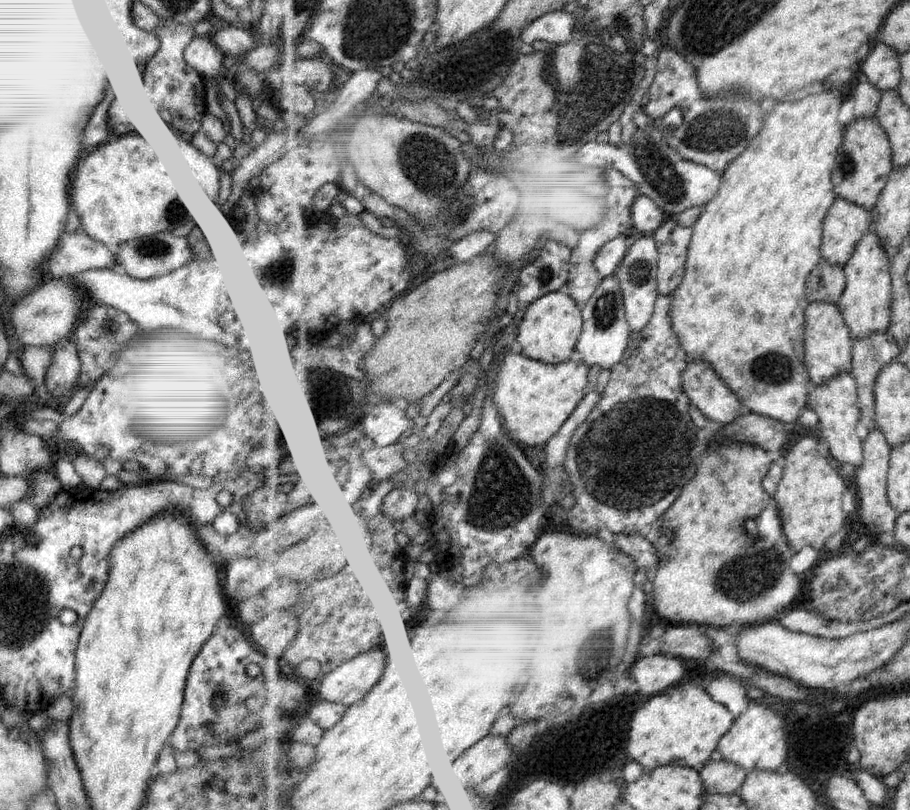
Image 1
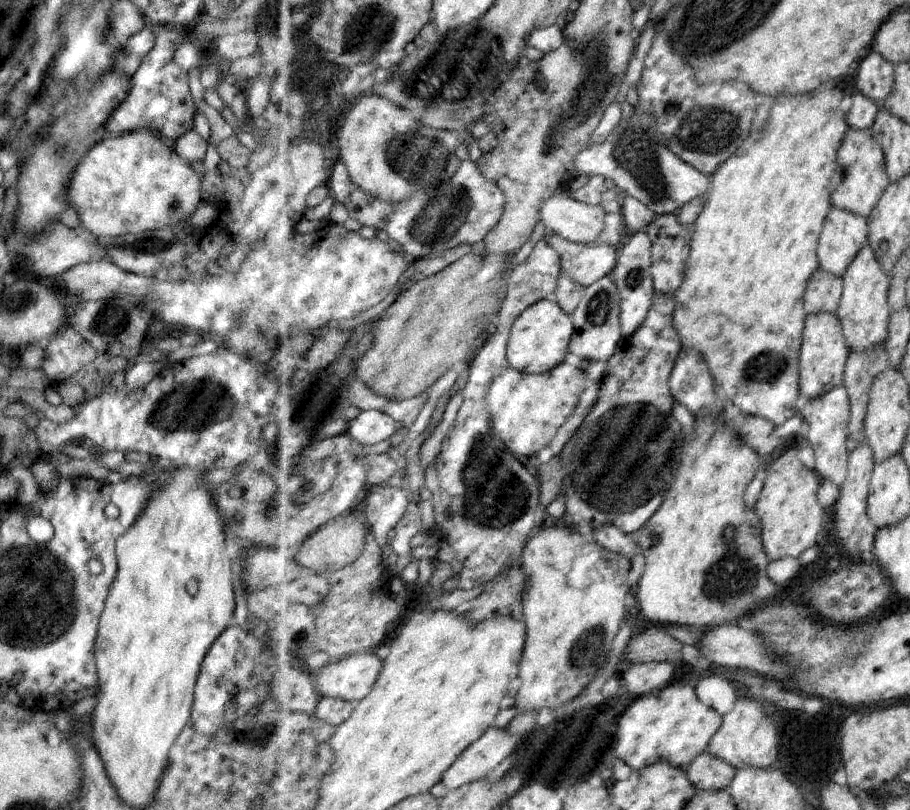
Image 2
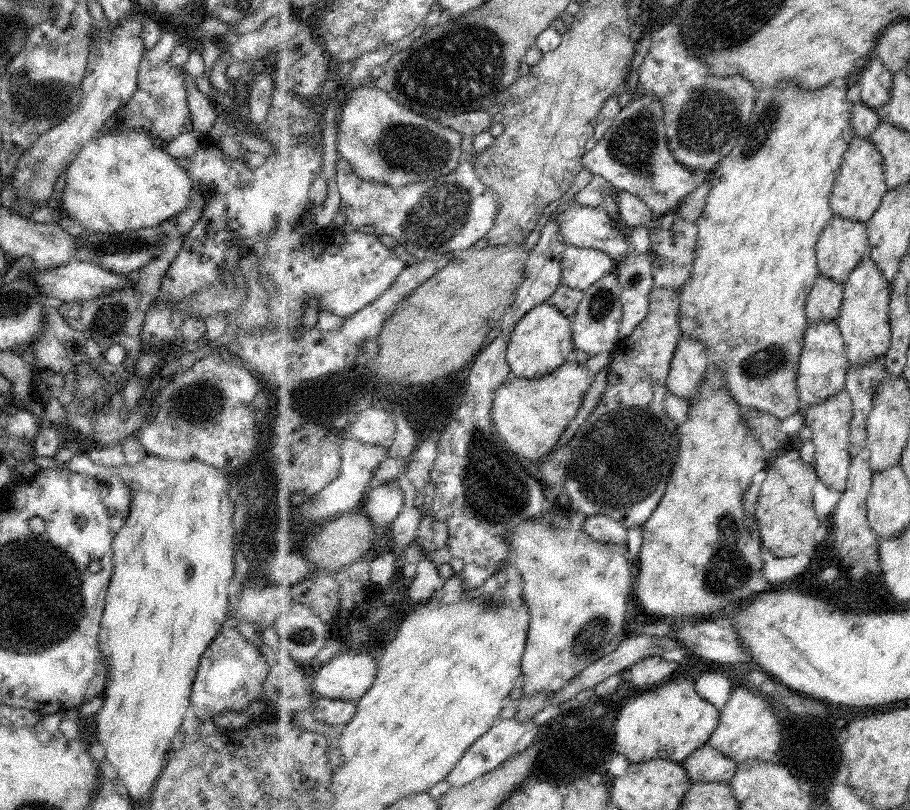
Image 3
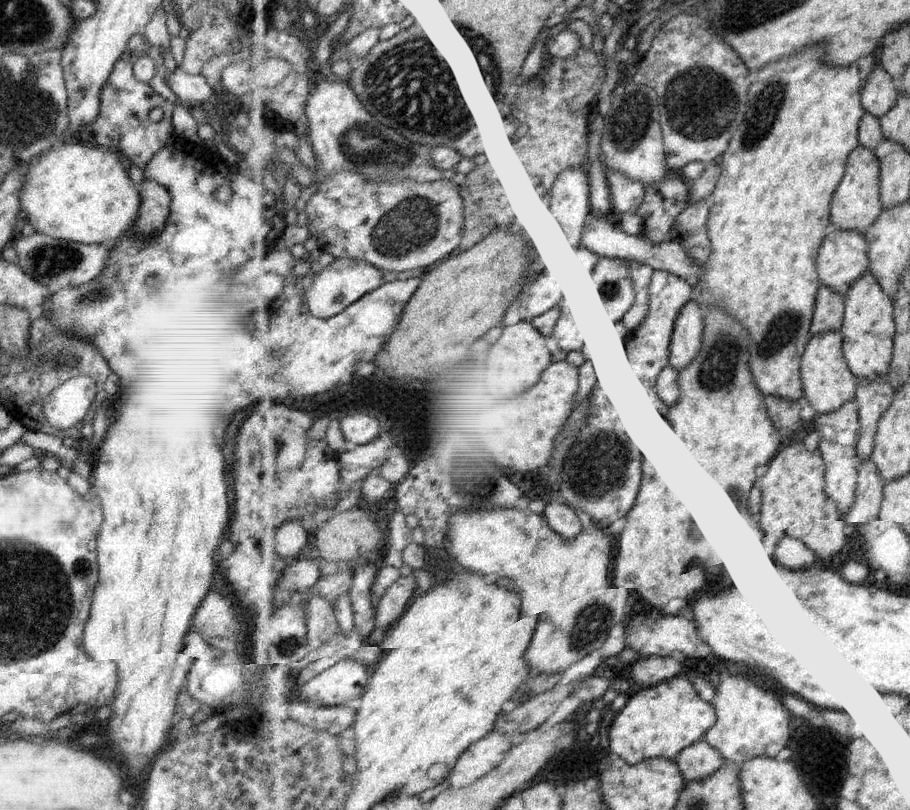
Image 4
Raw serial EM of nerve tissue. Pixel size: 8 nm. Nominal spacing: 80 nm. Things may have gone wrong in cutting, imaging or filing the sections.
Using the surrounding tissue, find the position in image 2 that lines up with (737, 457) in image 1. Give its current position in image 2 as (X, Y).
(722, 464)

